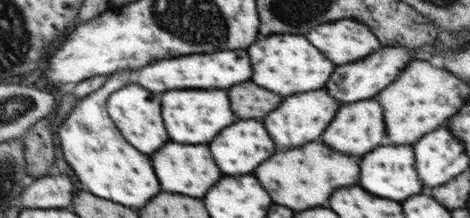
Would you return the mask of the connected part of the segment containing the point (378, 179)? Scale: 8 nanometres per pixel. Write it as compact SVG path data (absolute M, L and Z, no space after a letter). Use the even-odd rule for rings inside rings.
M385 143L374 148L374 151L366 153L360 161L360 187L376 197L392 199L392 201L404 201L410 195L416 195L422 191L420 177L416 171L416 155L413 145L392 145Z

